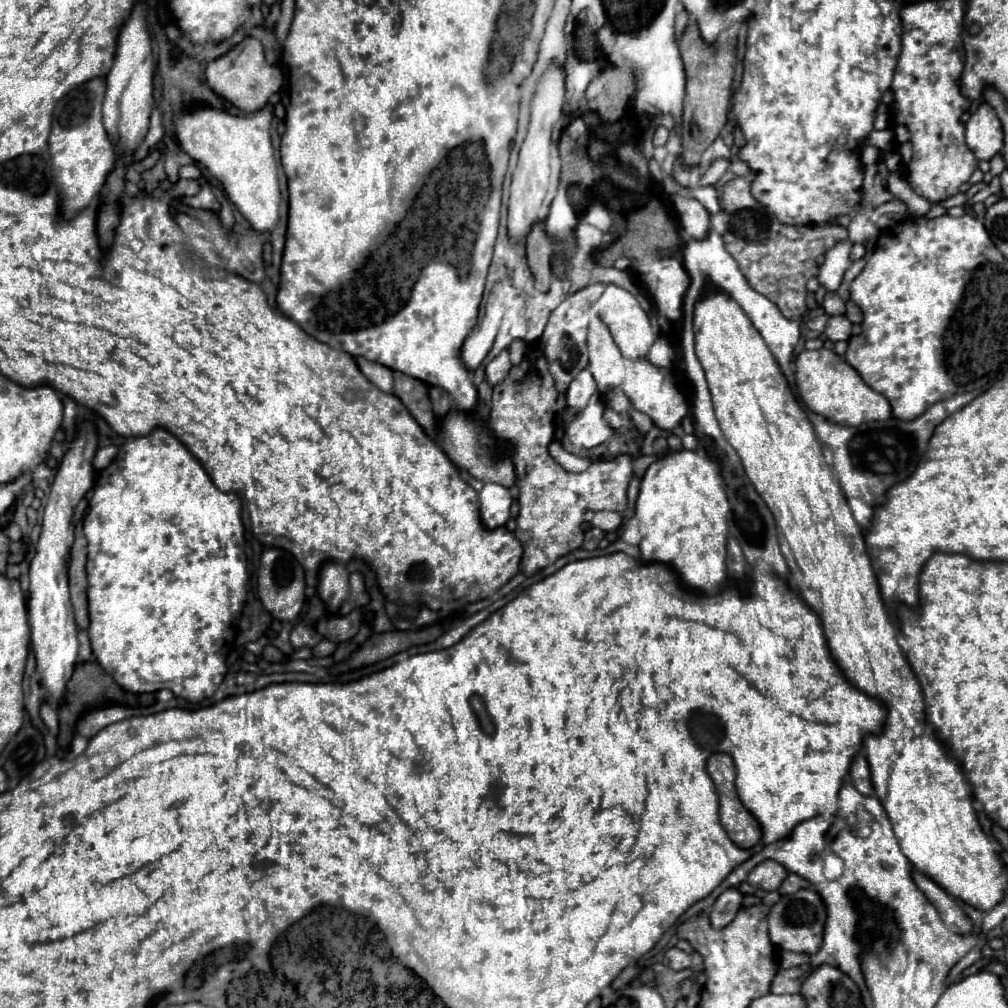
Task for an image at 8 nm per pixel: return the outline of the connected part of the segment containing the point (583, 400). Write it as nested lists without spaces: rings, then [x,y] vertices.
[[[588,369],[580,371],[580,373],[574,377],[574,381],[570,383],[568,393],[566,393],[570,415],[580,413],[580,411],[588,405],[588,399],[590,399],[594,393],[598,393],[598,387],[596,387],[596,381],[592,379],[590,371],[588,371]]]

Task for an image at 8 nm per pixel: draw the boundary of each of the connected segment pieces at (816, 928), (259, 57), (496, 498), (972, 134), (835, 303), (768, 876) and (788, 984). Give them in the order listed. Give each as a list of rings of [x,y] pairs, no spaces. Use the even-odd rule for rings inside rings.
[[[800,889],[792,895],[780,897],[780,901],[768,909],[766,921],[768,921],[770,941],[774,947],[812,955],[812,953],[816,953],[816,949],[820,945],[820,933],[822,933],[822,927],[826,921],[826,909],[822,905],[822,899],[812,889]]]
[[[256,37],[244,39],[234,51],[212,61],[206,69],[206,83],[218,97],[230,101],[234,107],[238,107],[244,113],[260,111],[264,105],[268,105],[270,97],[278,91],[274,69],[266,63],[264,47]]]
[[[484,483],[482,491],[478,493],[478,509],[480,519],[486,529],[500,529],[510,517],[510,505],[512,497],[508,495],[508,489],[492,491],[492,483]]]
[[[986,103],[966,123],[966,145],[980,161],[990,161],[1002,151],[1002,125]]]
[[[826,293],[824,301],[822,301],[822,307],[828,315],[844,315],[844,311],[846,311],[844,303],[840,301],[840,297],[836,293]]]
[[[762,861],[760,865],[756,865],[750,875],[748,875],[748,883],[756,889],[762,891],[776,891],[780,887],[780,883],[786,877],[786,869],[776,863],[776,861]]]
[[[780,969],[770,985],[772,993],[798,993],[804,971],[800,969]]]

